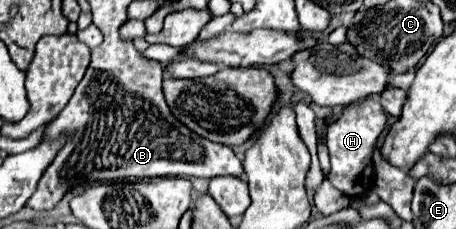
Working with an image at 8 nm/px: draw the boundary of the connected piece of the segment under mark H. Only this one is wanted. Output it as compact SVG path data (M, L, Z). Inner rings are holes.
M364 99L360 103L348 105L342 113L342 117L328 127L326 145L330 151L330 183L340 189L348 197L362 197L366 191L362 191L362 181L372 177L372 153L378 145L380 133L386 129L386 113L380 107L378 99Z

